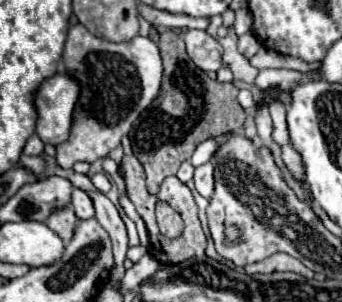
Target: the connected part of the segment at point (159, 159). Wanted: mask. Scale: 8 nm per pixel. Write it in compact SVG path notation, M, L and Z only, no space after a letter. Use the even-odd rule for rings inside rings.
M163 32L159 36L159 50L163 58L161 96L147 106L147 110L141 114L141 122L129 134L133 154L145 166L149 194L159 192L163 178L175 174L181 162L191 158L197 144L205 142L207 138L235 134L243 130L245 122L245 110L237 102L239 90L233 84L211 80L203 70L199 70L187 56L185 42L177 32ZM177 84L183 84L183 92L177 88Z

